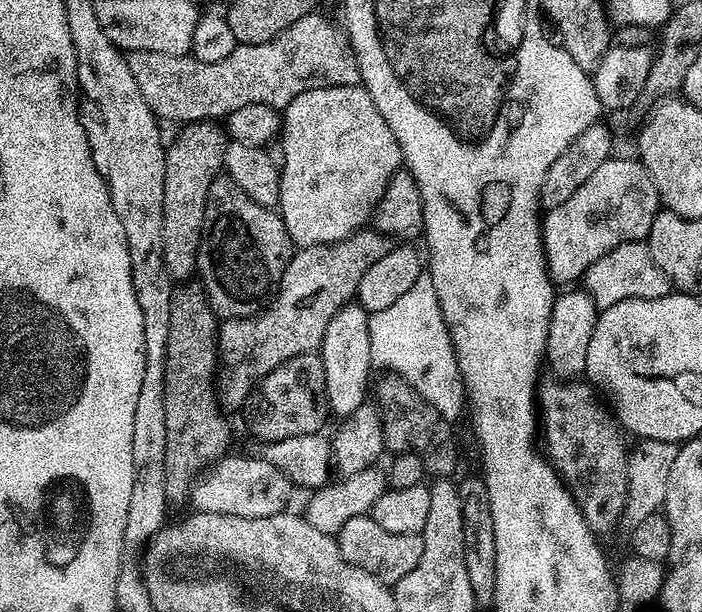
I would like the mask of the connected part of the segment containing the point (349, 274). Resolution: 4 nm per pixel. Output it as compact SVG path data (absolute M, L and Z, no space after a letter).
M361 230L339 240L337 244L319 244L293 251L292 260L282 274L271 303L254 316L233 316L219 325L218 399L221 405L228 410L243 409L252 395L252 389L278 366L282 366L282 362L298 358L298 354L316 352L334 314L338 314L342 306L353 303L358 282L362 282L362 274L366 274L368 267L378 262L378 258L390 254L393 247L393 237L375 230Z

